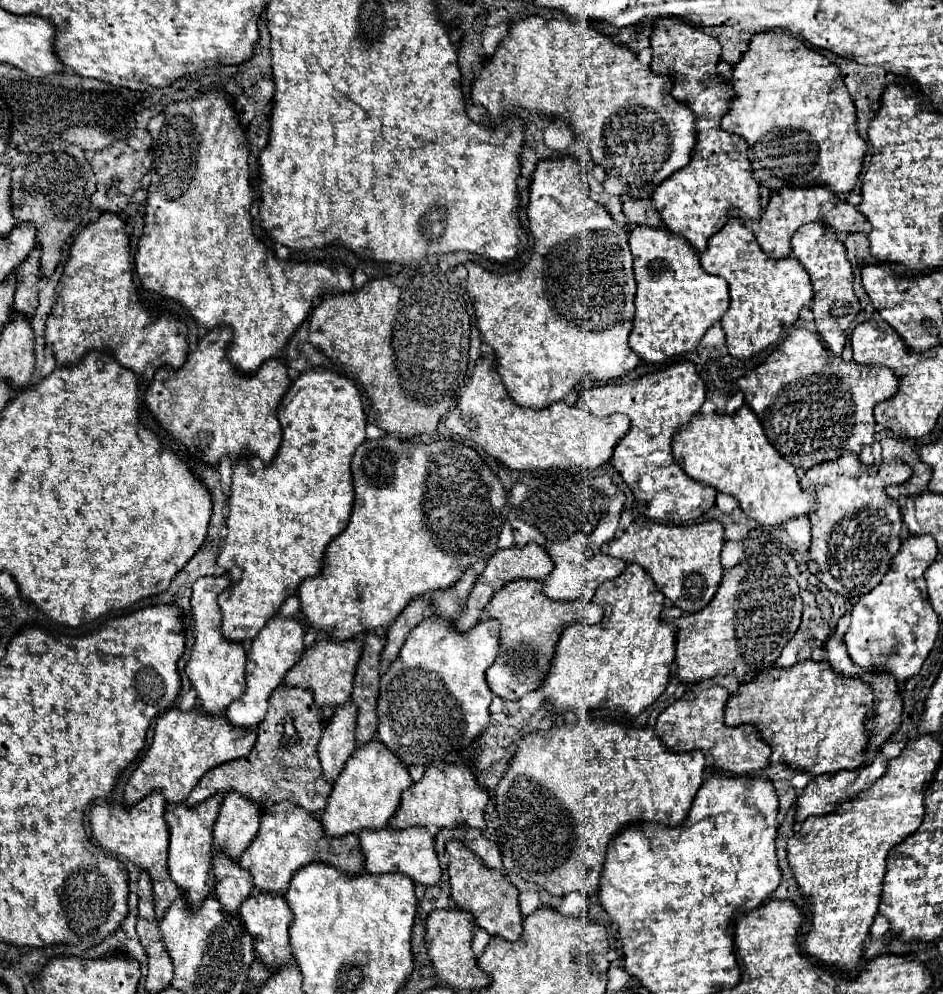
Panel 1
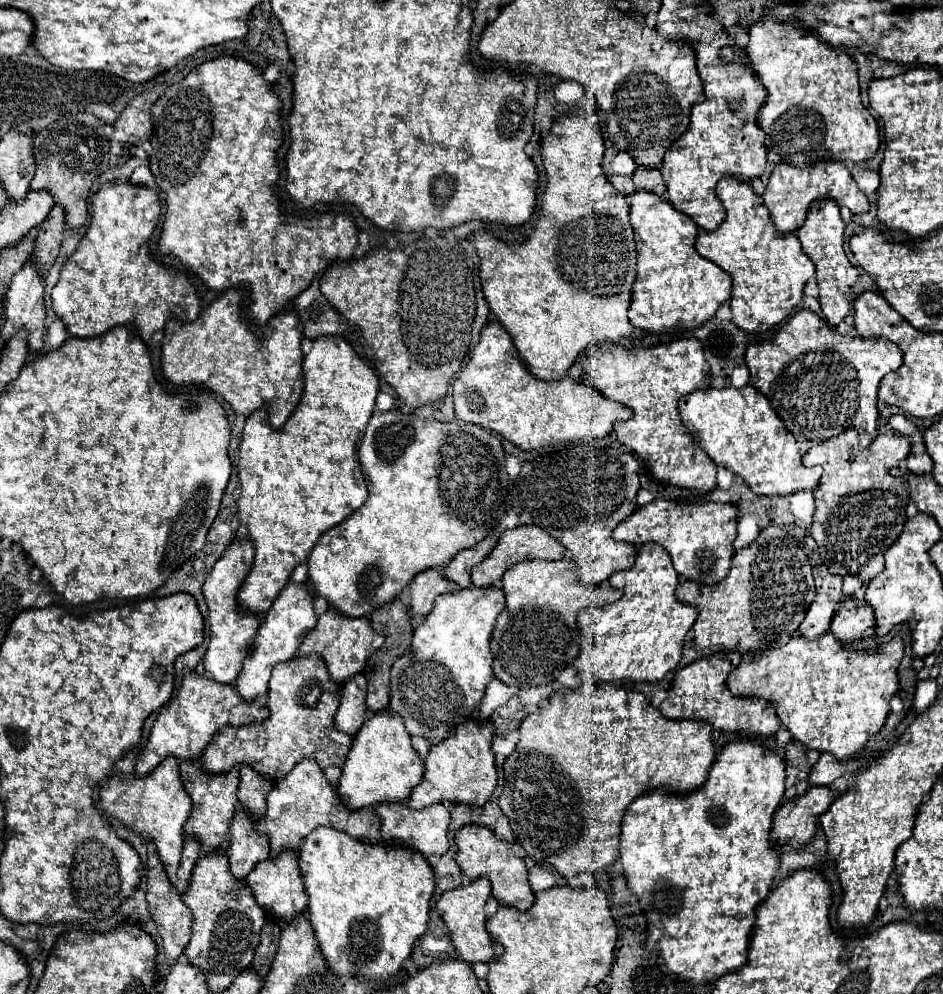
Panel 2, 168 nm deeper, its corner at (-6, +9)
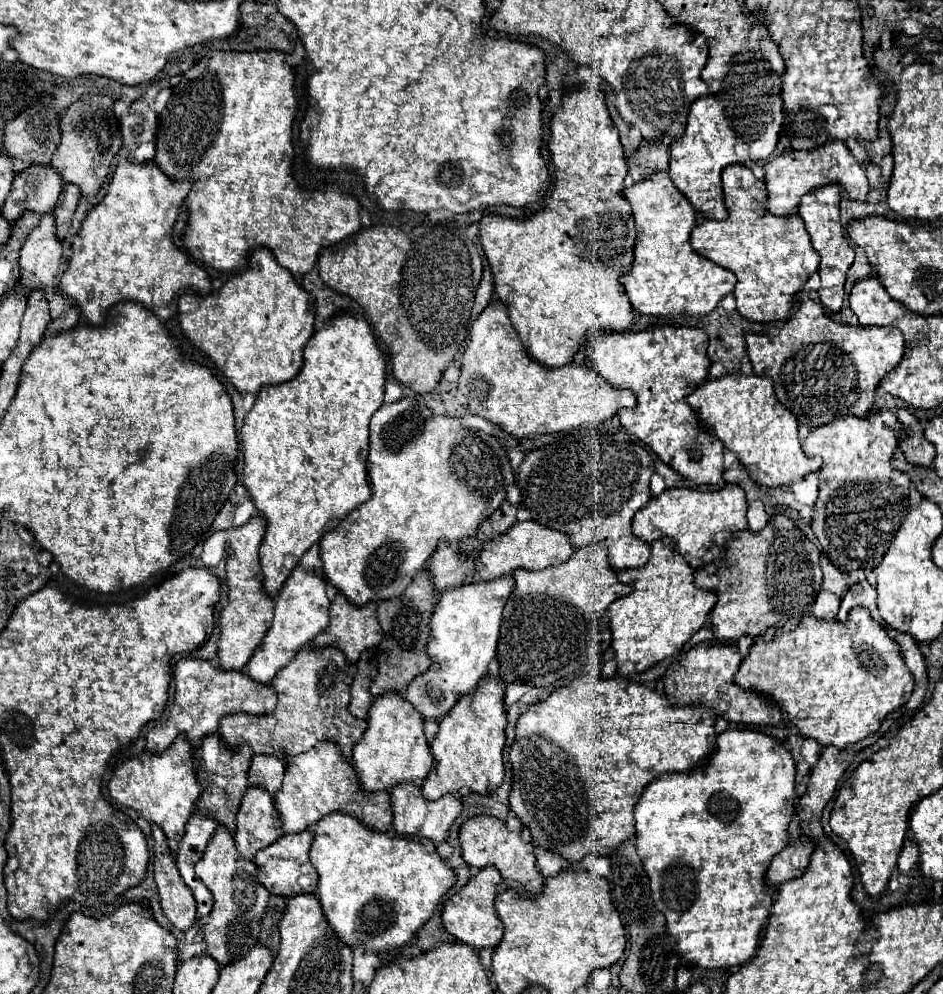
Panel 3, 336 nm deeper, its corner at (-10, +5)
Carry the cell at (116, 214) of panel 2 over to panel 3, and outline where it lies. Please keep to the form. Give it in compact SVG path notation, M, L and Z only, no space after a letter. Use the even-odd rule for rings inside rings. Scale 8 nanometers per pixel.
M122 160L116 166L104 200L88 212L88 216L82 222L82 230L72 238L74 254L68 262L68 270L62 274L60 280L60 292L72 298L74 306L78 306L80 310L80 320L84 324L106 324L112 306L118 306L122 302L138 302L146 310L150 310L160 322L166 322L176 314L178 298L182 294L192 290L200 296L206 296L212 290L206 270L172 242L172 226L176 222L182 200L190 192L190 186L190 182L172 182L152 162L132 164Z

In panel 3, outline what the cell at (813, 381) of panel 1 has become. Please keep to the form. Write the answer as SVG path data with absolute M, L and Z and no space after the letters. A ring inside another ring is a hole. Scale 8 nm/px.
M802 300L798 310L790 316L778 335L748 334L746 336L748 356L756 376L768 376L774 382L776 398L786 406L798 422L808 424L810 428L824 426L834 418L854 414L866 418L874 404L874 392L886 372L894 370L904 356L904 336L896 328L878 328L878 326L848 326L830 320L822 306L812 300Z

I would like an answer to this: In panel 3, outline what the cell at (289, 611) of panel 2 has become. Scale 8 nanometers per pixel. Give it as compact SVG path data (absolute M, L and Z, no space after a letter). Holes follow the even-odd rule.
M296 566L274 602L274 622L266 632L262 644L246 664L246 674L260 684L270 684L276 672L282 670L306 644L310 644L328 626L330 600L326 596L326 582L314 572L306 572Z

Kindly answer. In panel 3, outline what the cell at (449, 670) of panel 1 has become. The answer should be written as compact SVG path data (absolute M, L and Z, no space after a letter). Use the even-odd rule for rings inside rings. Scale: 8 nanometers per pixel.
M502 576L492 582L450 588L440 596L430 618L430 638L426 644L432 664L426 672L418 674L404 692L404 700L410 702L424 720L442 720L458 698L472 694L480 680L488 676L488 664L496 656L502 610L512 588L514 578Z

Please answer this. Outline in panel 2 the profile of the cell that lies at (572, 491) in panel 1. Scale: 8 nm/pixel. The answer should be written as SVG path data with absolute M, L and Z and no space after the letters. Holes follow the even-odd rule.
M614 434L606 440L578 442L540 454L522 464L512 488L512 504L520 522L536 524L554 536L566 548L566 558L578 562L582 568L580 580L586 584L602 584L614 572L632 568L636 560L636 546L616 542L612 530L636 510L640 460L612 444L620 444Z

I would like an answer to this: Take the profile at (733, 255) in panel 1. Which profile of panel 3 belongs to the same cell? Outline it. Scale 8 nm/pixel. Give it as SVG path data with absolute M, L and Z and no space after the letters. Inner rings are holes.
M726 166L722 172L722 186L728 218L722 222L704 220L698 224L692 230L690 244L700 256L736 274L738 284L734 288L734 298L738 314L752 322L786 320L792 312L794 296L820 264L820 256L812 248L804 222L800 216L772 216L766 206L766 186L748 166Z

